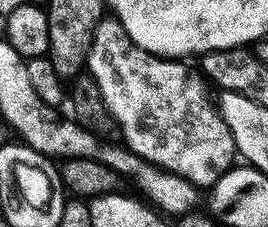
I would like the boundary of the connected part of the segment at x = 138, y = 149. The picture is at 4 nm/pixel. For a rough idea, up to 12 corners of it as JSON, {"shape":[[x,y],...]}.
{"shape":[[95,30],[86,67],[129,150],[197,188],[232,169],[205,80]]}

